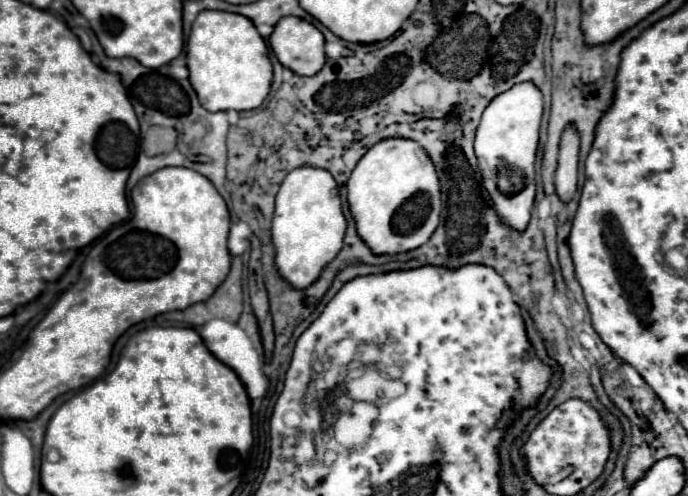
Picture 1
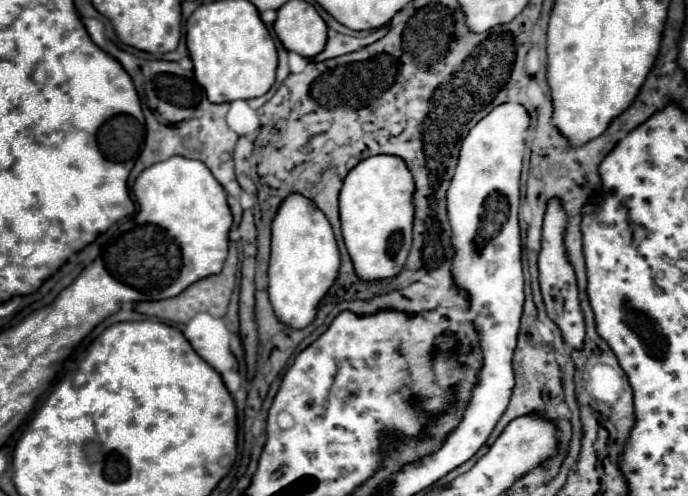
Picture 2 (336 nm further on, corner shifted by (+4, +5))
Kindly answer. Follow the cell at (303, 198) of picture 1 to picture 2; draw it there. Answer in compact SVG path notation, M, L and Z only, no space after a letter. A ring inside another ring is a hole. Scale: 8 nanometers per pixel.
M289 195L271 225L269 301L275 315L291 329L305 329L339 273L339 249L327 217L303 195Z

